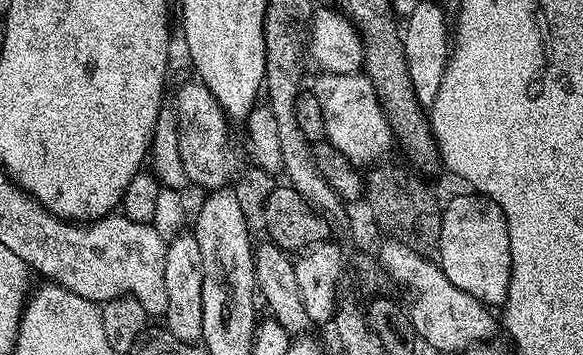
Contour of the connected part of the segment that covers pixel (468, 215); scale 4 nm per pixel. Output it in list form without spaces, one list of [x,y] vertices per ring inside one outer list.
[[[468,193],[469,195],[457,195],[448,204],[444,204],[441,216],[445,219],[445,232],[441,234],[441,243],[437,255],[442,273],[463,293],[471,293],[490,309],[502,306],[507,297],[507,289],[511,281],[511,241],[509,240],[509,226],[503,217],[503,209],[497,211],[499,205],[493,207],[495,201],[491,201],[485,195]]]

